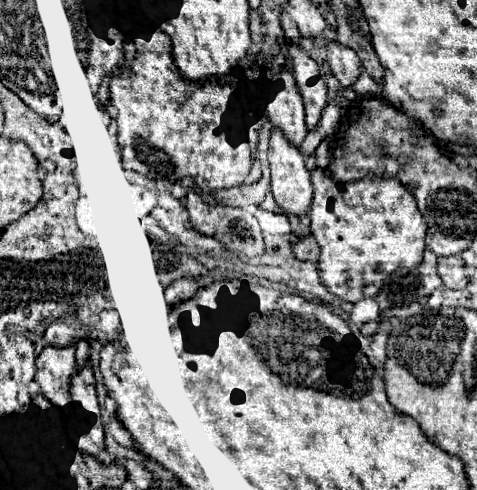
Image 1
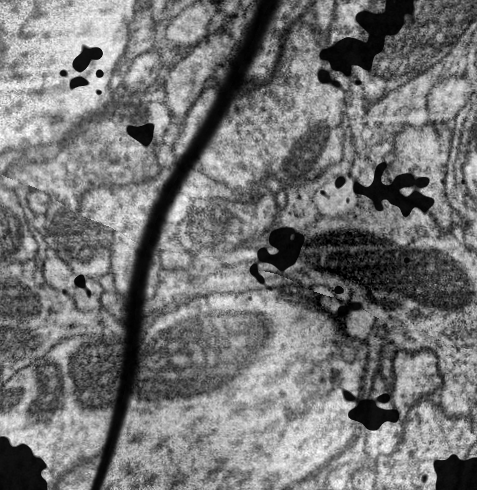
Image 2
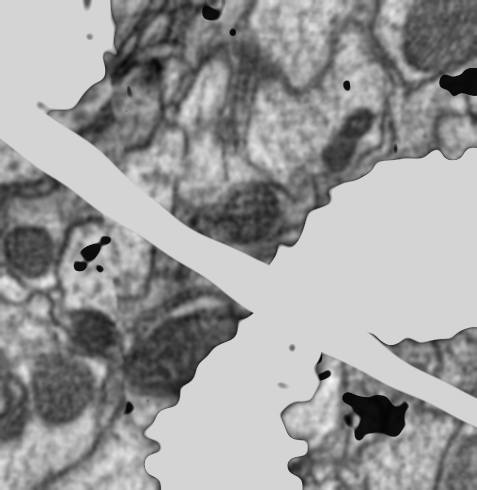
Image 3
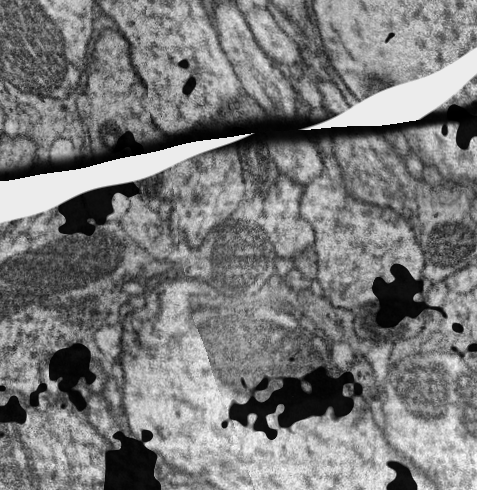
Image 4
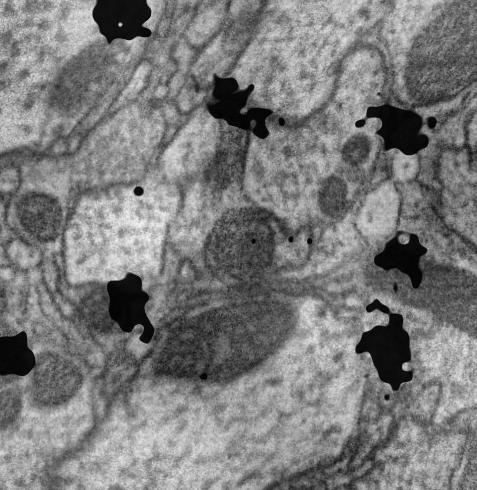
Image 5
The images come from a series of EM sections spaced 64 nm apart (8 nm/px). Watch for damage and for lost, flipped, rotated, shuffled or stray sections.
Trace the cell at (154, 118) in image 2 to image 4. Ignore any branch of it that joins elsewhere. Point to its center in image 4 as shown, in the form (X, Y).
(367, 253)

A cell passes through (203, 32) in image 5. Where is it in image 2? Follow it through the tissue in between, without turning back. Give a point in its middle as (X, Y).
(187, 30)

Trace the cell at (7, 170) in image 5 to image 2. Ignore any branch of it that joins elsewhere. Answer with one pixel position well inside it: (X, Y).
(39, 200)

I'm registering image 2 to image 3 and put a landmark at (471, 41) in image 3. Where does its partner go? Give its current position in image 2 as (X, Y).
(434, 50)

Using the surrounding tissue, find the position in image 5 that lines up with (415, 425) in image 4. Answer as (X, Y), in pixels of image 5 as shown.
(67, 409)

